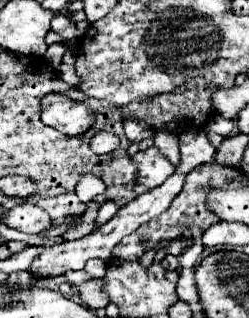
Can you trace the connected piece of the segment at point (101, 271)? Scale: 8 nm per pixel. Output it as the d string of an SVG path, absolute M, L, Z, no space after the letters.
M89 259L87 265L83 267L83 271L87 275L91 275L93 278L103 278L106 273L107 265L105 261L100 261L99 259Z

